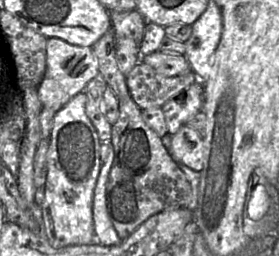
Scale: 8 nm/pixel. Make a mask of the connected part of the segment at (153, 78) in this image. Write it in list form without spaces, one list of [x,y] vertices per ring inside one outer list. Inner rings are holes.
[[[142,62],[126,75],[130,95],[141,110],[161,108],[197,81],[198,77],[193,71],[167,77],[156,73],[154,69]]]

